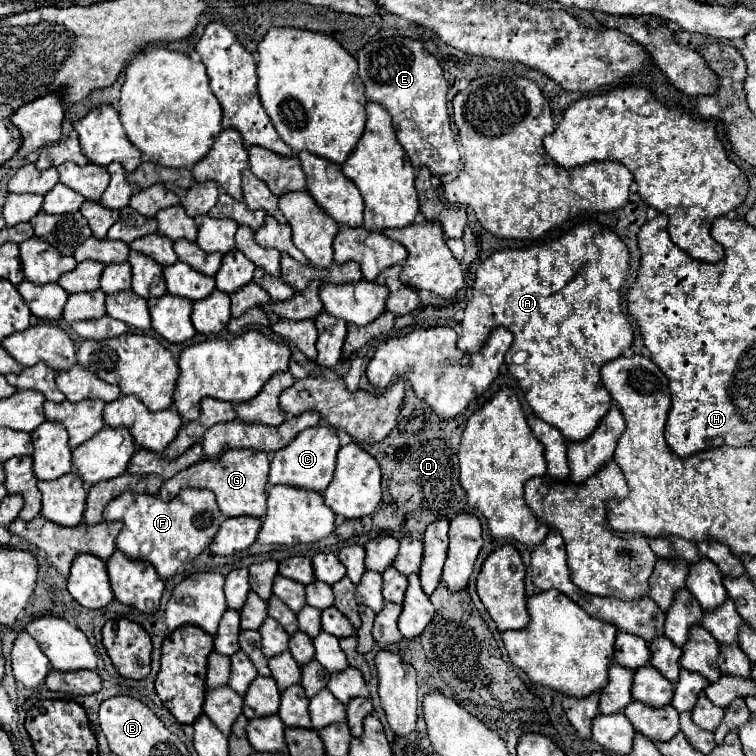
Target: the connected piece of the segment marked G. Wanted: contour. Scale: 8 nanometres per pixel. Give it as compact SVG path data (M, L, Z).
M226 450L216 458L204 458L190 468L182 470L180 476L172 476L160 488L160 498L170 500L184 488L208 488L216 494L216 502L224 516L254 516L262 518L266 512L266 482L268 482L268 454L258 450Z

